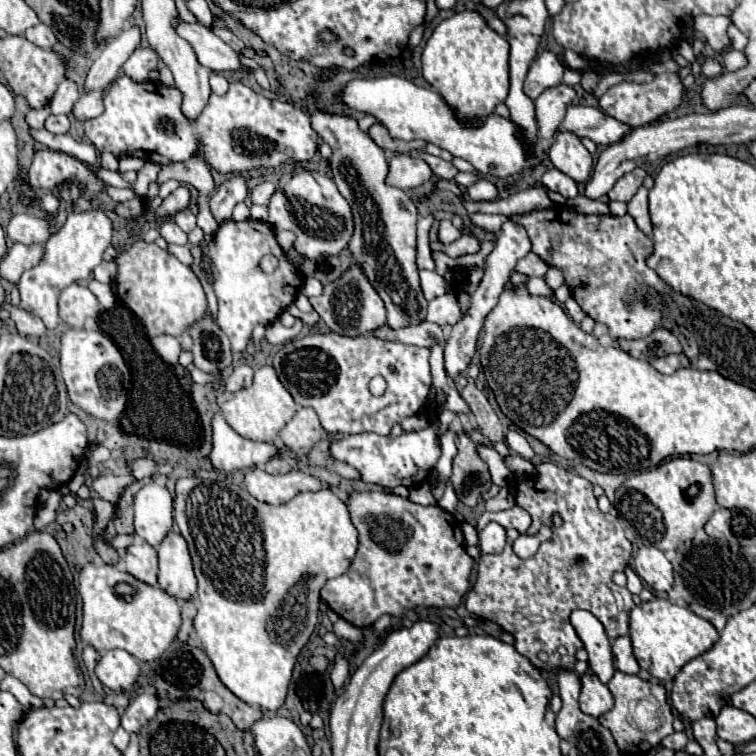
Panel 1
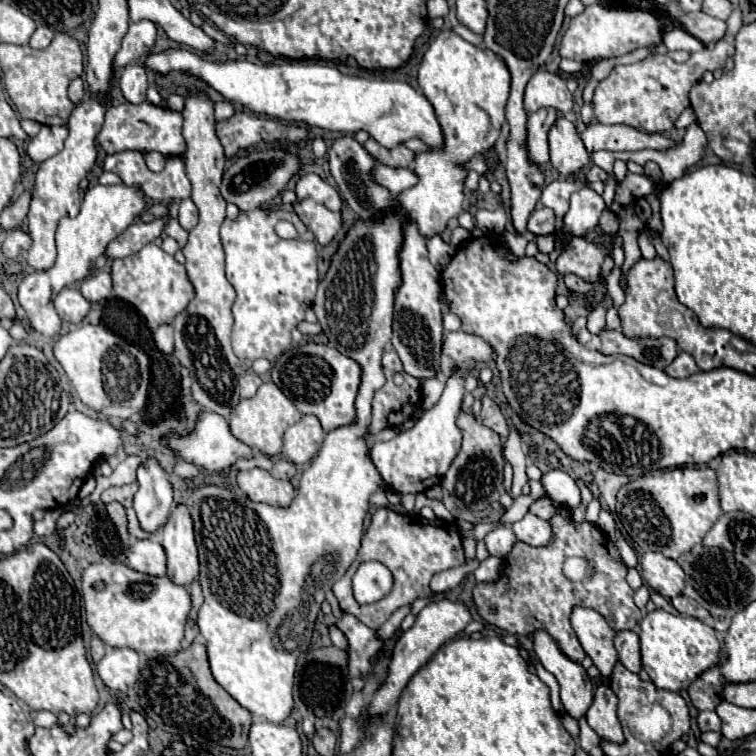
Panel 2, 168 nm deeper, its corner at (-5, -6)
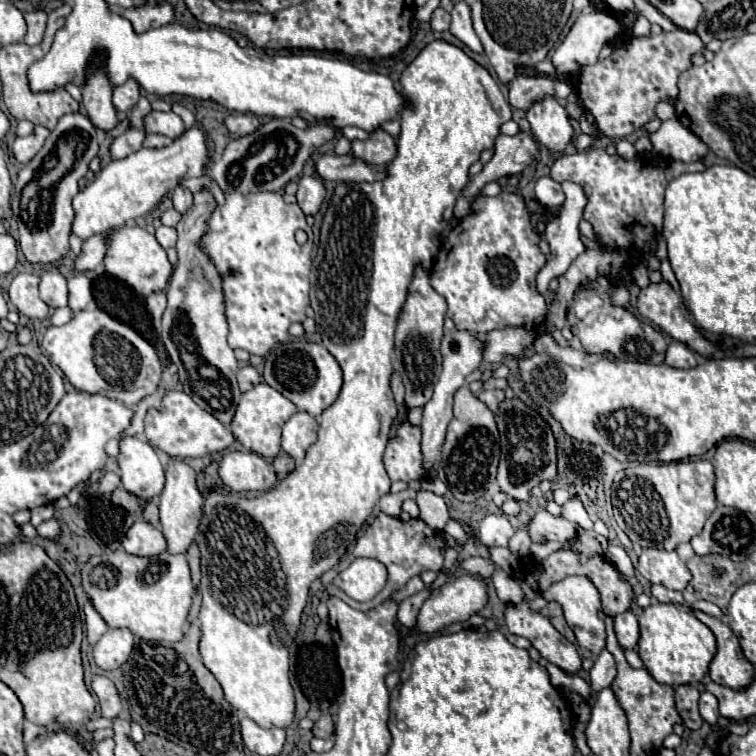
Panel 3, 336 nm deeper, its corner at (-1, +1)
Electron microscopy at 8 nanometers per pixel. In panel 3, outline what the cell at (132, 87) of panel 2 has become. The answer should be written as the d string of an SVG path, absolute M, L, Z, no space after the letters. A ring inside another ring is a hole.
M127 79L123 85L117 85L113 91L113 105L117 111L125 113L139 101L139 83L135 79Z

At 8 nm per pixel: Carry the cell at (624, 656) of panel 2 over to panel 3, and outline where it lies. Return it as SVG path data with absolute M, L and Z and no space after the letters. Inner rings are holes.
M631 611L615 617L615 635L623 649L637 649L639 625L637 625L637 617Z

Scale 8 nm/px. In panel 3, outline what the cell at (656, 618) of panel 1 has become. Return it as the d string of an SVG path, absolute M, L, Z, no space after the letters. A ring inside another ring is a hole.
M653 603L643 609L643 615L639 617L639 627L641 637L637 651L655 681L677 687L685 683L699 683L705 679L707 667L715 657L717 645L711 629L701 623L693 613L687 613L675 605Z

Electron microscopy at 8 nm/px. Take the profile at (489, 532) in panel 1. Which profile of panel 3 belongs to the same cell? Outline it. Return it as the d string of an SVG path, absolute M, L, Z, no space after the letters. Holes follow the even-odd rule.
M487 515L479 525L481 543L487 545L487 547L491 547L491 545L507 547L513 533L515 533L513 525L503 515Z

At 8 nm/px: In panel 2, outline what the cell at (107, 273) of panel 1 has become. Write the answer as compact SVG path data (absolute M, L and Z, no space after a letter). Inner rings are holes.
M93 272L89 278L85 278L79 286L81 294L91 302L103 302L113 298L113 286L111 286L111 274L109 272Z

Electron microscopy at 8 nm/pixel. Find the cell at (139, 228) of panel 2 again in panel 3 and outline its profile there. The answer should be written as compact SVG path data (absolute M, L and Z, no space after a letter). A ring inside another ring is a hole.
M93 235L83 243L83 251L75 261L77 271L97 271L103 265L103 257L107 253L107 235Z

